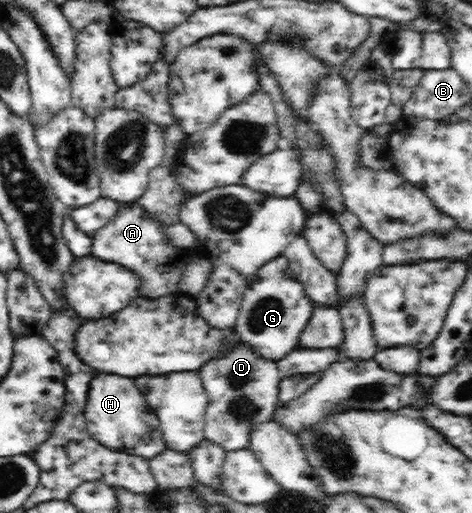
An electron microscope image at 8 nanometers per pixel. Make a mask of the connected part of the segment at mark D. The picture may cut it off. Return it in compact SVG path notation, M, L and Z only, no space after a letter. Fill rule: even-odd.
M228 326L218 339L214 357L196 371L207 393L205 439L217 442L226 450L249 448L249 434L254 425L275 416L280 380L284 378L277 360L264 357L246 343L234 326Z

